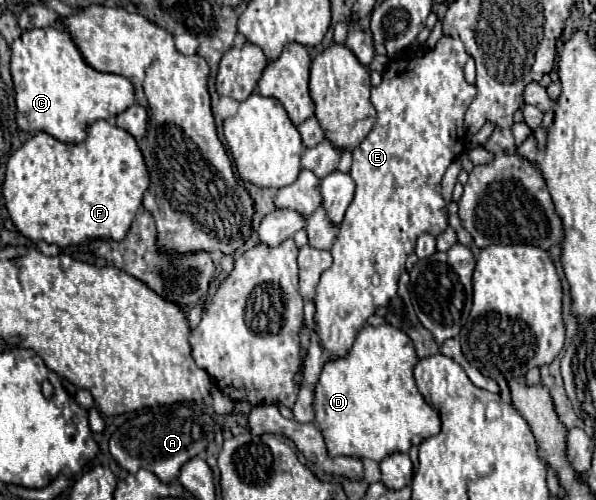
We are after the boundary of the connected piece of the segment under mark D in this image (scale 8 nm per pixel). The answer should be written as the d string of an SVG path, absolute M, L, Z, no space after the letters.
M383 323L379 327L365 325L359 331L347 357L325 363L315 387L315 409L317 409L315 419L323 431L325 445L331 457L349 455L359 459L369 457L373 461L381 461L397 451L409 453L411 445L419 445L423 439L439 433L441 429L439 413L425 403L413 379L413 369L417 361L419 359L413 341L401 329Z

